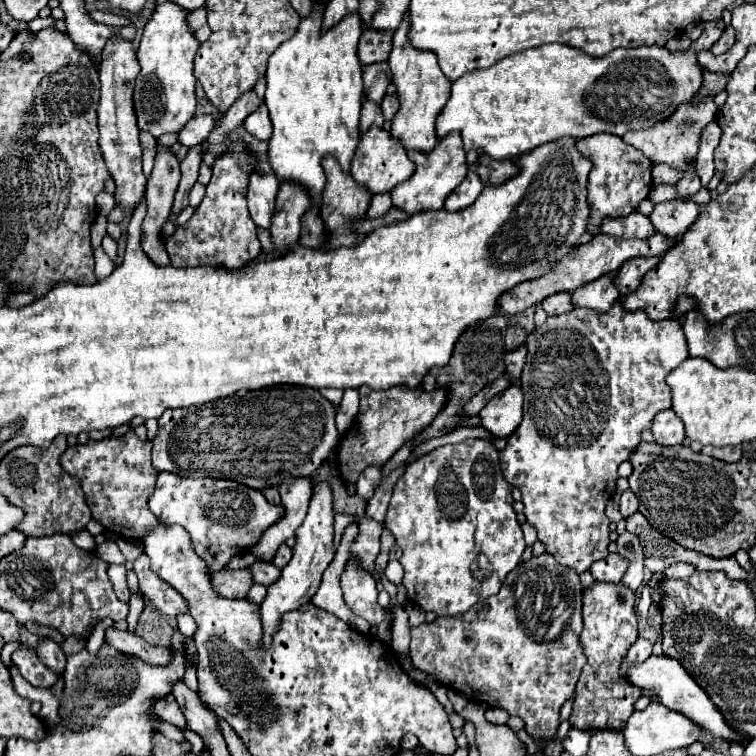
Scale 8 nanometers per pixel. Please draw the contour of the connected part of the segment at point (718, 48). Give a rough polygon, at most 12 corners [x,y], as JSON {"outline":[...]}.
{"outline":[[726,27],[712,45],[714,55],[726,53],[734,45],[734,31]]}

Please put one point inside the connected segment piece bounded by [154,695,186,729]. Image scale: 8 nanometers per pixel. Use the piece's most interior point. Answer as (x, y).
(168, 709)

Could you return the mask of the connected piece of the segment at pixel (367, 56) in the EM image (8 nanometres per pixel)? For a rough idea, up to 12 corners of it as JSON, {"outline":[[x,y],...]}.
{"outline":[[364,31],[358,47],[362,65],[388,61],[392,33]]}

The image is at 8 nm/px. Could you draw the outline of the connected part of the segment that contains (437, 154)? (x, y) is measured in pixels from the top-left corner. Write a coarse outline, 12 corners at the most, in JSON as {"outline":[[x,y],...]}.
{"outline":[[460,133],[432,153],[408,153],[416,171],[390,191],[410,215],[442,209],[468,173]]}

